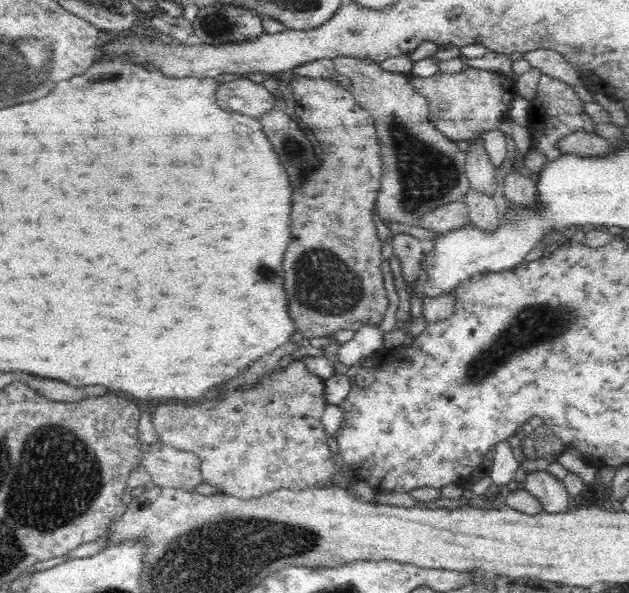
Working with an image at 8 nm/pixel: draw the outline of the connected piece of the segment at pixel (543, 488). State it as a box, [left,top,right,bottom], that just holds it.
[525,471,569,513]

